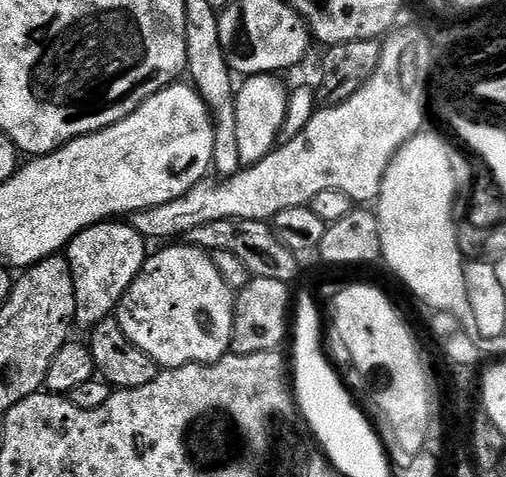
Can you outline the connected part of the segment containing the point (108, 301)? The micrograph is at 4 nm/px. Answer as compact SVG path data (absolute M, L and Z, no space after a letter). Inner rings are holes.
M120 222L92 224L74 237L66 246L68 269L72 273L72 290L75 296L74 320L78 325L95 326L115 313L120 299L136 276L144 268L146 259L145 241Z

